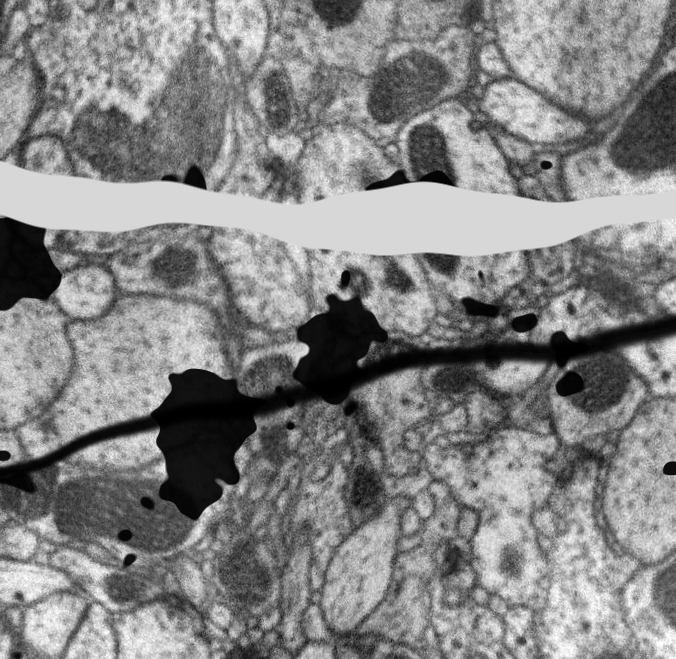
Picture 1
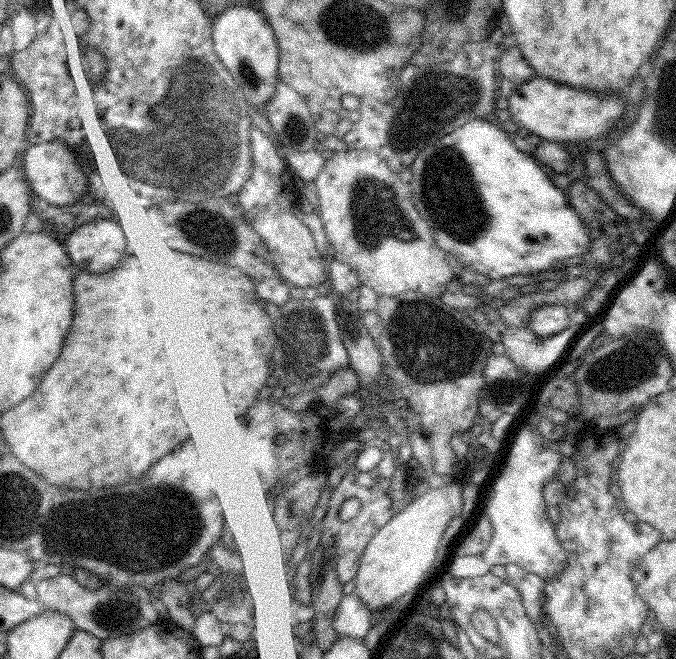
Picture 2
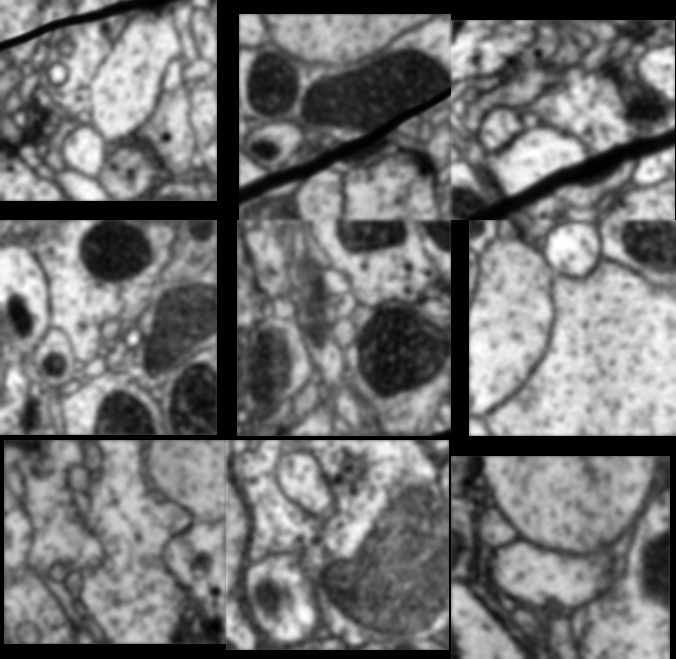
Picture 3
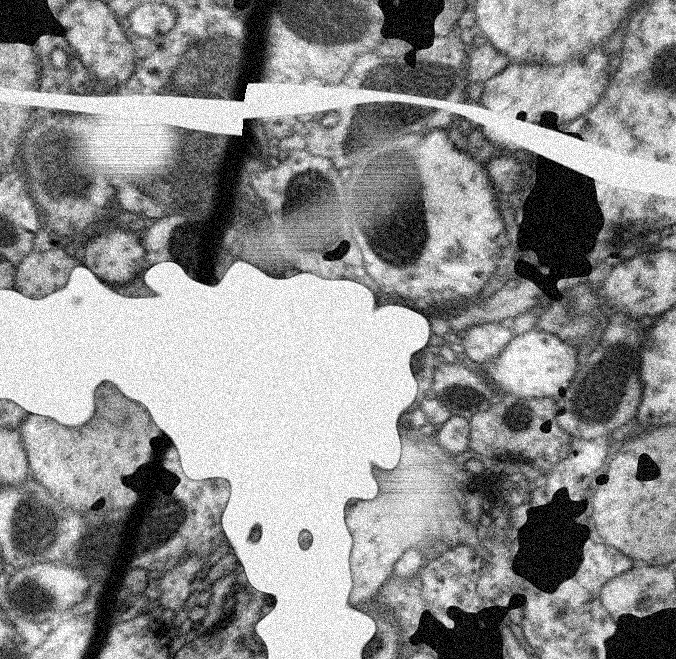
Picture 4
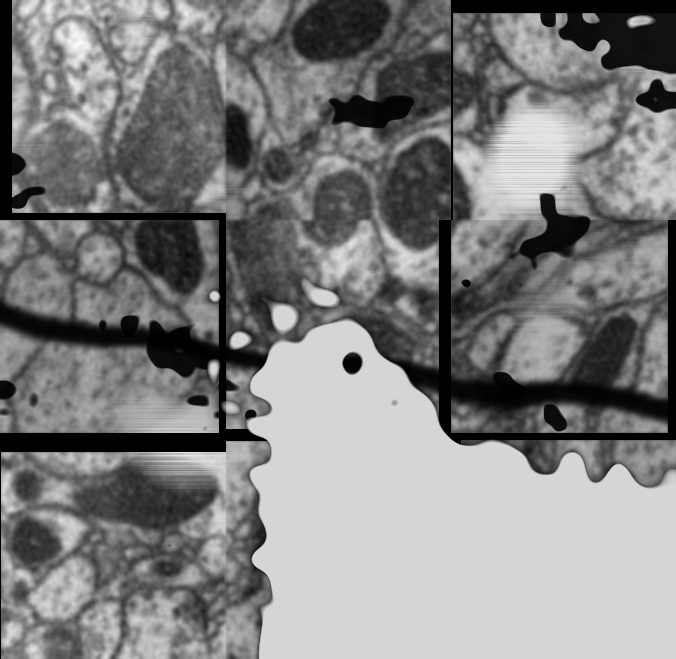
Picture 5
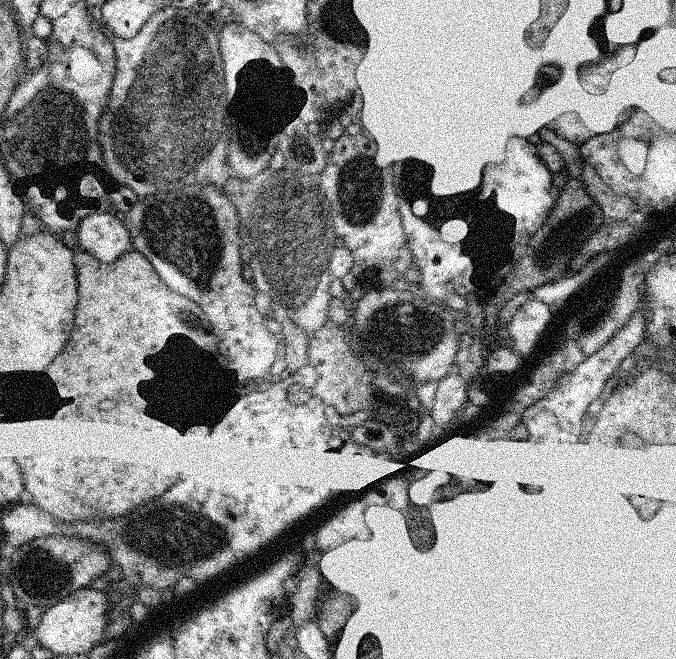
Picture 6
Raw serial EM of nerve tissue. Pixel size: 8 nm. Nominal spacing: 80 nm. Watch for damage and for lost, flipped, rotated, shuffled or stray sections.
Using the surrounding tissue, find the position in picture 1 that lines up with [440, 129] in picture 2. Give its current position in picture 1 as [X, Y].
[419, 105]

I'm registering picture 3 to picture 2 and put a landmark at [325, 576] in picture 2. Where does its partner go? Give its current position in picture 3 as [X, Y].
[54, 101]

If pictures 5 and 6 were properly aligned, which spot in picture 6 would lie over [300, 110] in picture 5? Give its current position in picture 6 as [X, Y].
[321, 92]

